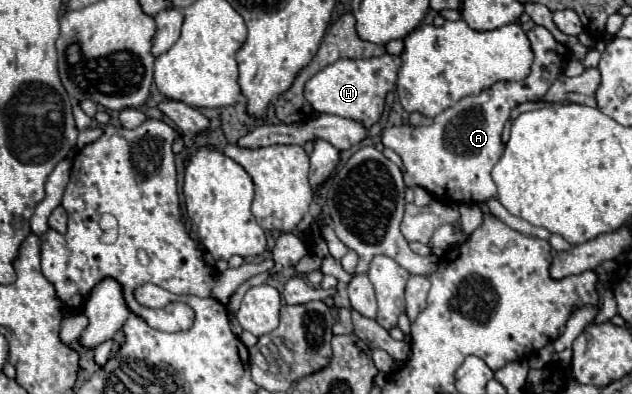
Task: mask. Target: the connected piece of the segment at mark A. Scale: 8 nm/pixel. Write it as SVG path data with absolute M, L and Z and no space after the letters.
M535 26L533 30L527 32L527 36L529 36L531 48L535 52L535 62L533 62L531 74L525 80L521 80L521 82L497 82L489 90L483 90L479 96L467 96L467 98L459 100L455 106L437 114L433 124L429 124L429 126L403 124L403 126L385 128L381 132L383 146L397 152L403 160L403 168L405 168L403 170L403 180L405 180L407 188L421 186L429 194L433 194L437 200L447 202L447 204L449 202L453 202L453 204L487 202L489 198L497 198L497 188L495 188L495 182L491 180L491 168L495 166L495 162L499 160L499 156L505 150L505 144L501 140L505 120L509 118L511 110L517 104L529 102L529 100L541 100L545 96L545 92L549 90L549 86L555 82L555 78L561 74L561 66L563 66L565 56L569 56L569 50L563 44L559 44L553 38L553 34L543 26Z

